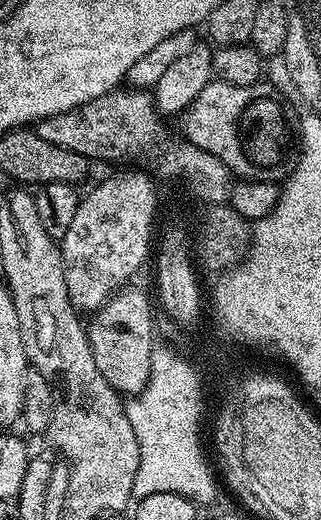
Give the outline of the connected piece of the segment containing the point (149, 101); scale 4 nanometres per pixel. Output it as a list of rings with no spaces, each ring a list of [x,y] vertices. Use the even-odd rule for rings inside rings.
[[[118,87],[65,113],[39,120],[34,131],[51,145],[94,161],[117,161],[151,150],[163,139],[163,123],[154,96],[145,89]]]

